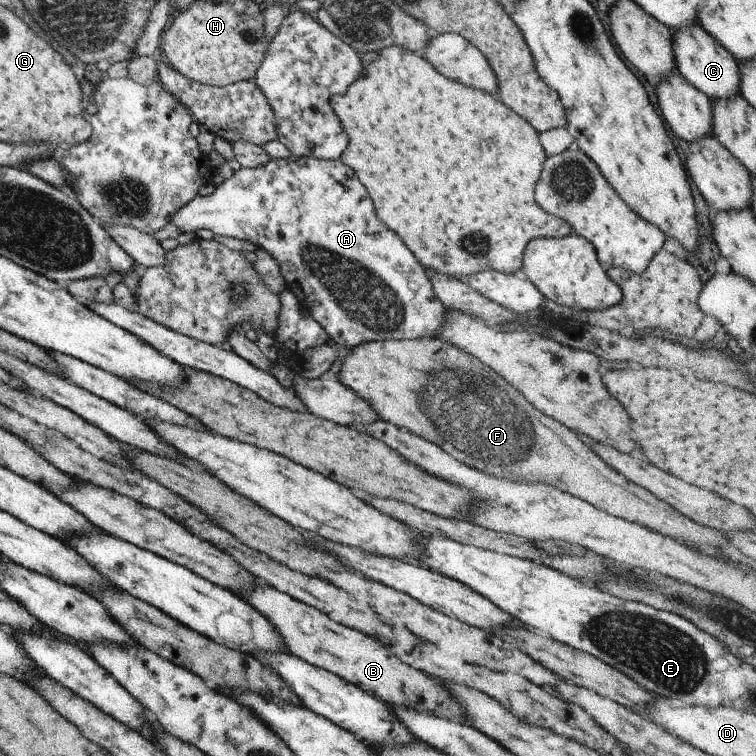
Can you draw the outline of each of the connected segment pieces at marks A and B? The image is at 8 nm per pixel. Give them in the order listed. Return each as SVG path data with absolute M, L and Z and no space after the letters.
M289 155L284 159L269 159L260 167L241 167L236 170L229 179L215 186L214 191L208 196L197 195L187 204L184 204L172 217L169 223L173 223L180 232L193 233L199 229L210 230L213 234L231 236L243 242L251 242L252 247L257 246L265 250L280 268L280 274L287 288L293 288L291 292L297 296L298 304L309 316L319 323L333 344L343 344L349 349L357 345L371 341L390 341L399 339L433 339L440 332L444 323L447 310L433 294L430 280L425 274L420 262L415 255L405 246L405 243L389 230L375 212L372 198L366 188L360 183L355 172L340 159L323 160L313 157L296 157Z
M255 579L253 587L240 591L237 596L247 601L269 621L288 654L335 674L385 705L413 708L415 712L430 713L447 720L455 720L459 724L465 723L461 706L437 680L403 663L398 654L390 653L388 647L373 637L366 636L357 629L345 628L324 612L292 599L261 580Z

